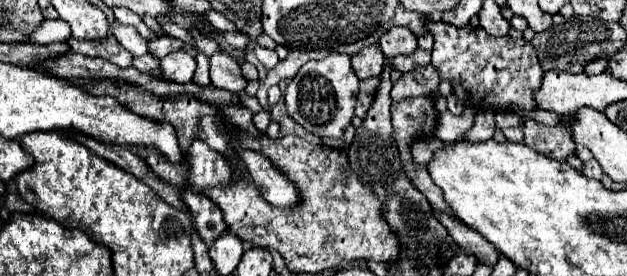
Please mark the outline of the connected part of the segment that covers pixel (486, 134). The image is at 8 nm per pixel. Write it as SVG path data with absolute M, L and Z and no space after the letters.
M480 111L480 113L476 113L474 127L468 129L462 139L468 143L482 143L482 141L492 139L492 135L494 135L494 115Z

